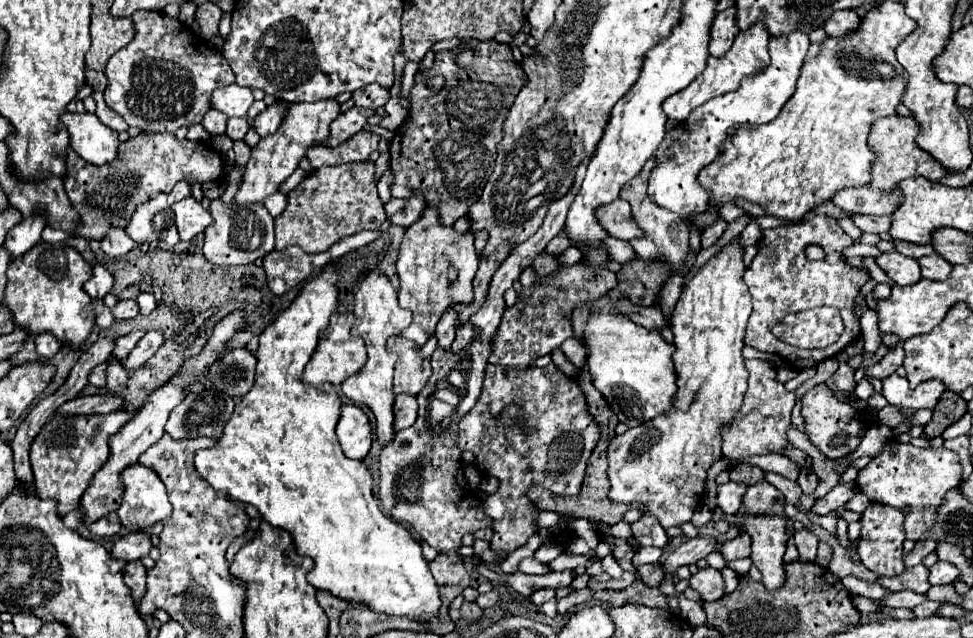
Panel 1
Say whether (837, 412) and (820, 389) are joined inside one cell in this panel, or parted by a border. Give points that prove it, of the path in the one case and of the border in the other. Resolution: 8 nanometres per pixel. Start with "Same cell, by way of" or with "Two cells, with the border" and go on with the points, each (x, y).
Same cell, by way of (824, 403)

